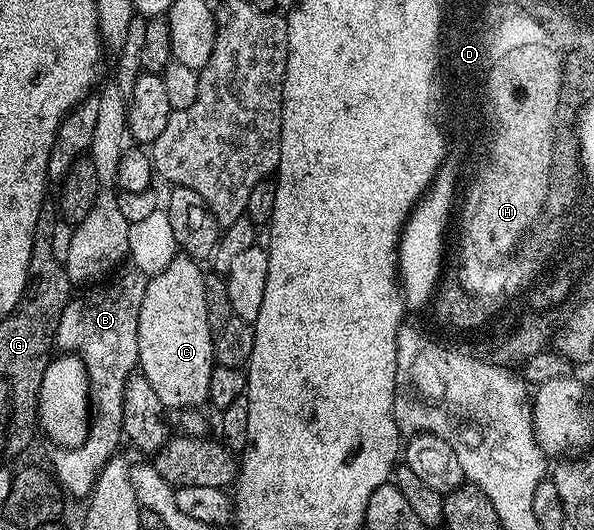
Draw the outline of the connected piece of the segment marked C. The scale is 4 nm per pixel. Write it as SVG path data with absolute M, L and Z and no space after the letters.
M177 255L164 267L164 271L153 274L147 280L144 299L140 303L138 320L138 363L141 376L148 379L152 391L160 395L160 403L167 410L183 411L205 406L210 400L208 382L216 364L214 359L215 333L208 323L208 303L206 302L207 274L197 260L187 255Z

